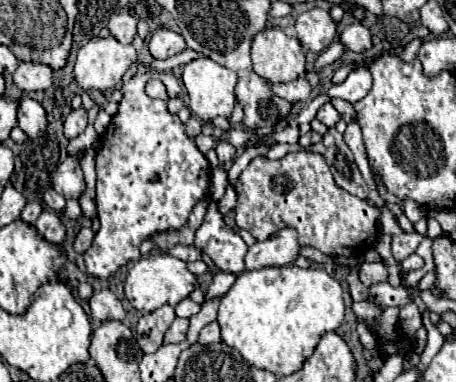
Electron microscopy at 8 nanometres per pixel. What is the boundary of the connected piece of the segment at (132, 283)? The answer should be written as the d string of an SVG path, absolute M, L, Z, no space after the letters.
M150 255L148 259L140 259L138 263L134 263L134 267L130 269L126 283L124 283L124 291L128 301L138 309L138 311L154 311L162 305L172 305L176 307L182 299L190 297L190 293L196 289L198 279L196 275L192 275L186 267L186 263L182 259L176 259L172 255Z

